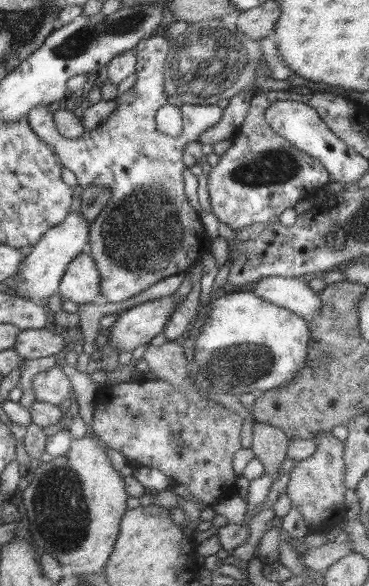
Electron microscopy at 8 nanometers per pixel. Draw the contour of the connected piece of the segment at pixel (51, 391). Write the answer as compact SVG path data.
M58 366L40 371L29 383L35 395L35 401L59 406L63 400L72 396L69 380Z

